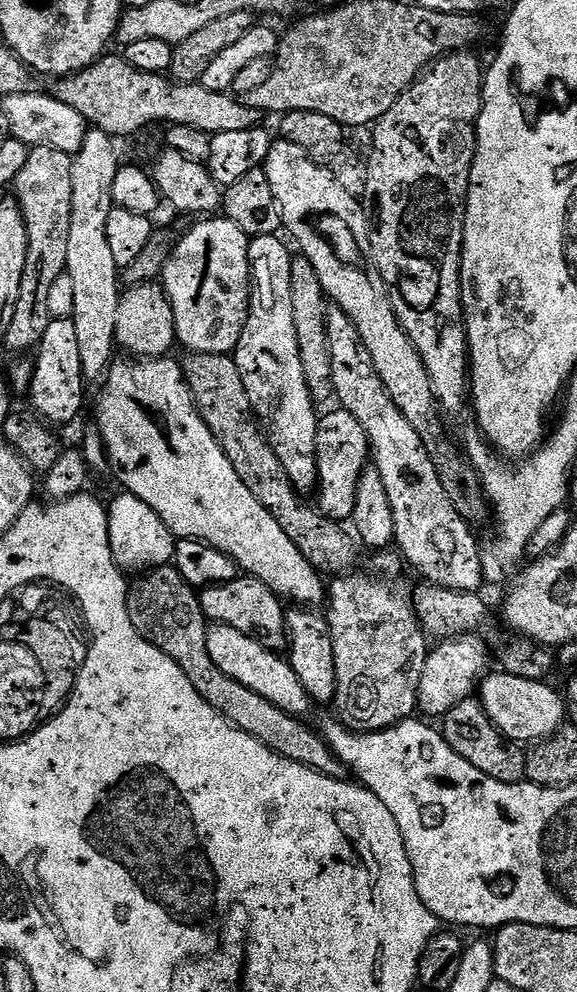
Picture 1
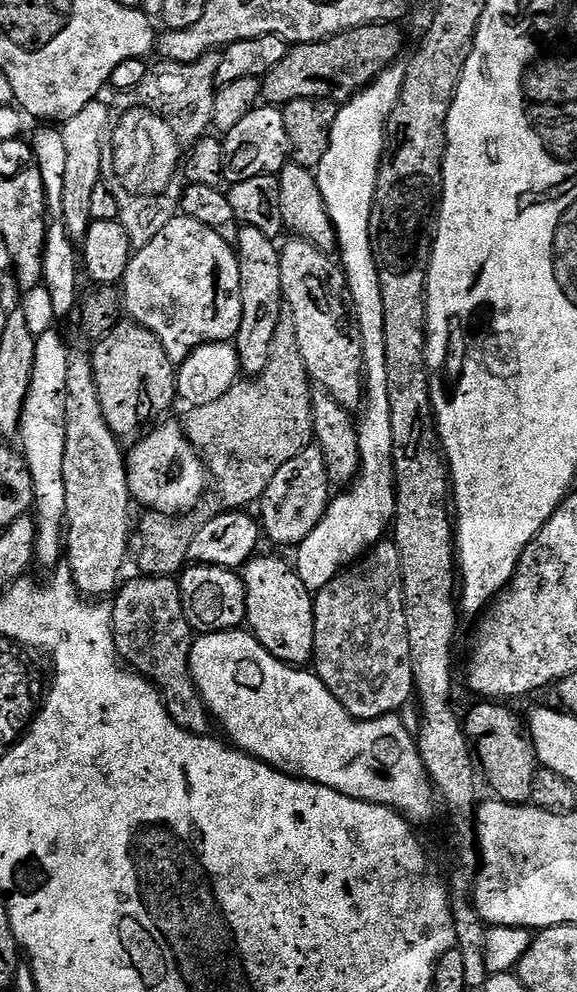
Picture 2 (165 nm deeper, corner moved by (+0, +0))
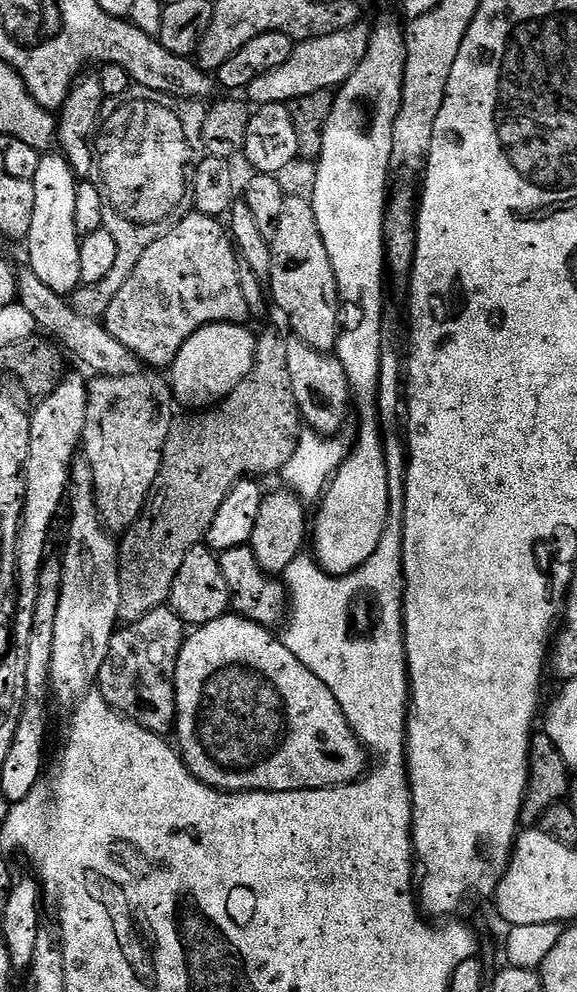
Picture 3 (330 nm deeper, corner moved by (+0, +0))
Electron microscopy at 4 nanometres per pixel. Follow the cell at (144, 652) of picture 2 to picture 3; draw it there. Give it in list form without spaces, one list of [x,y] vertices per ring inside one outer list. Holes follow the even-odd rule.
[[[163,606],[150,610],[137,621],[125,623],[112,635],[106,662],[102,662],[102,670],[96,679],[100,695],[115,712],[122,713],[135,724],[140,724],[161,738],[167,737],[167,732],[169,735],[176,727],[176,667],[178,654],[182,650],[185,639],[186,625],[171,607]]]

